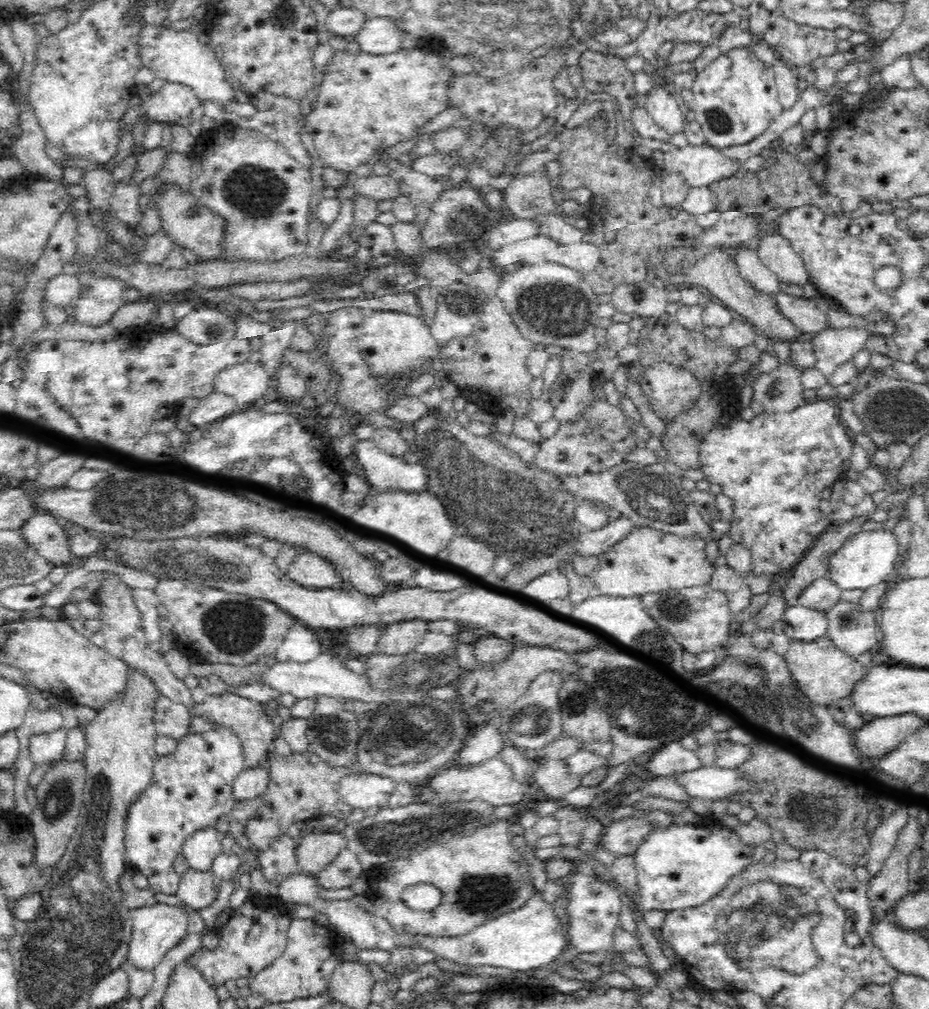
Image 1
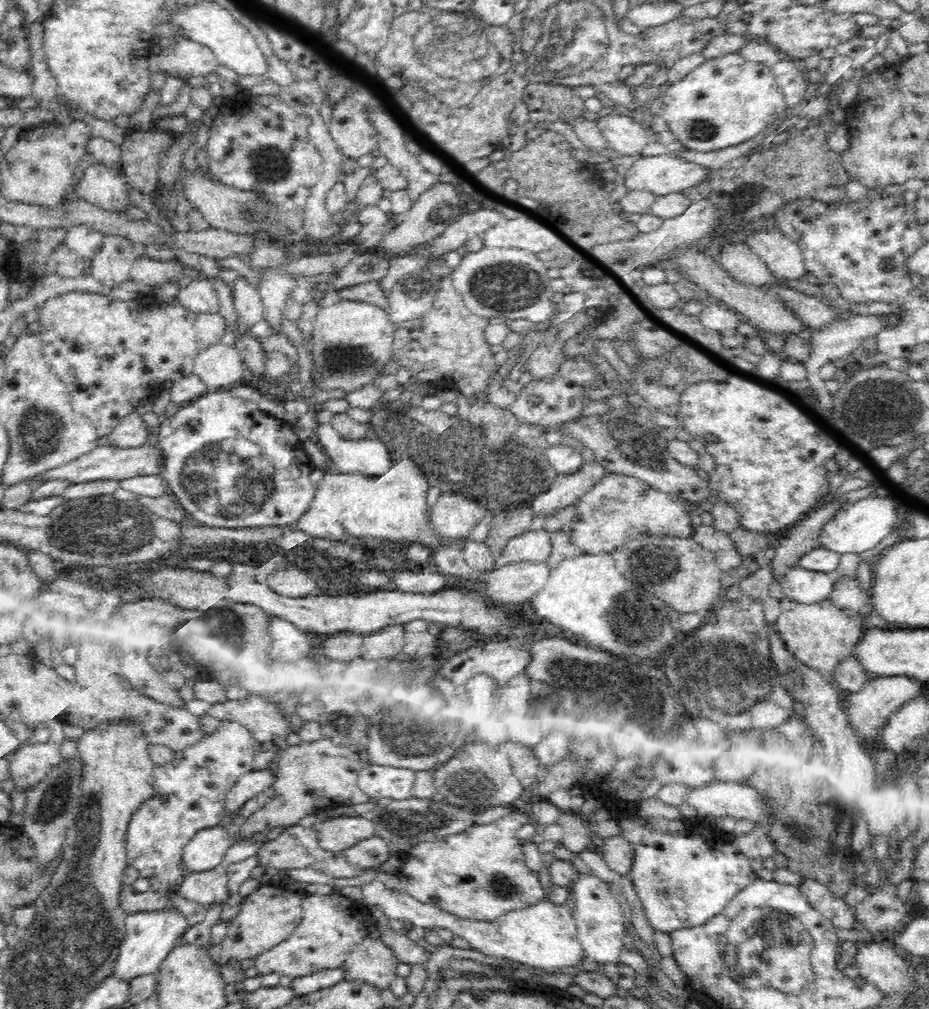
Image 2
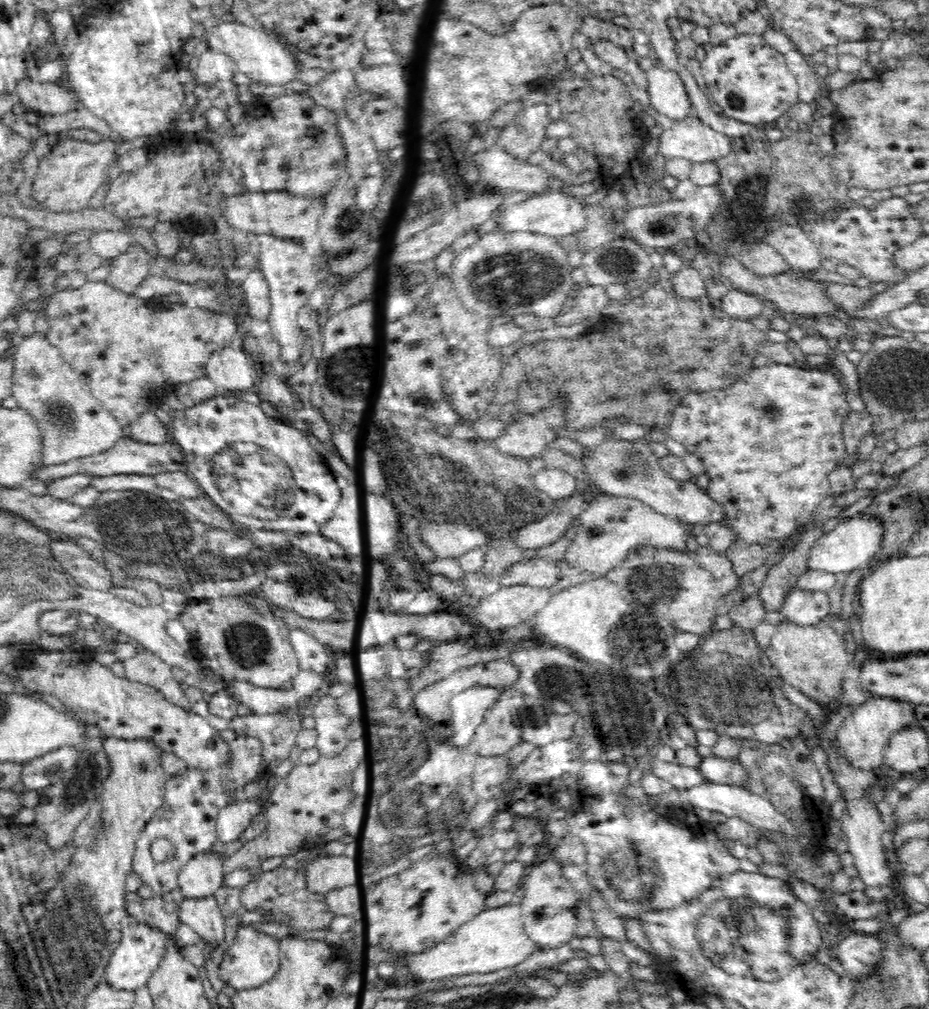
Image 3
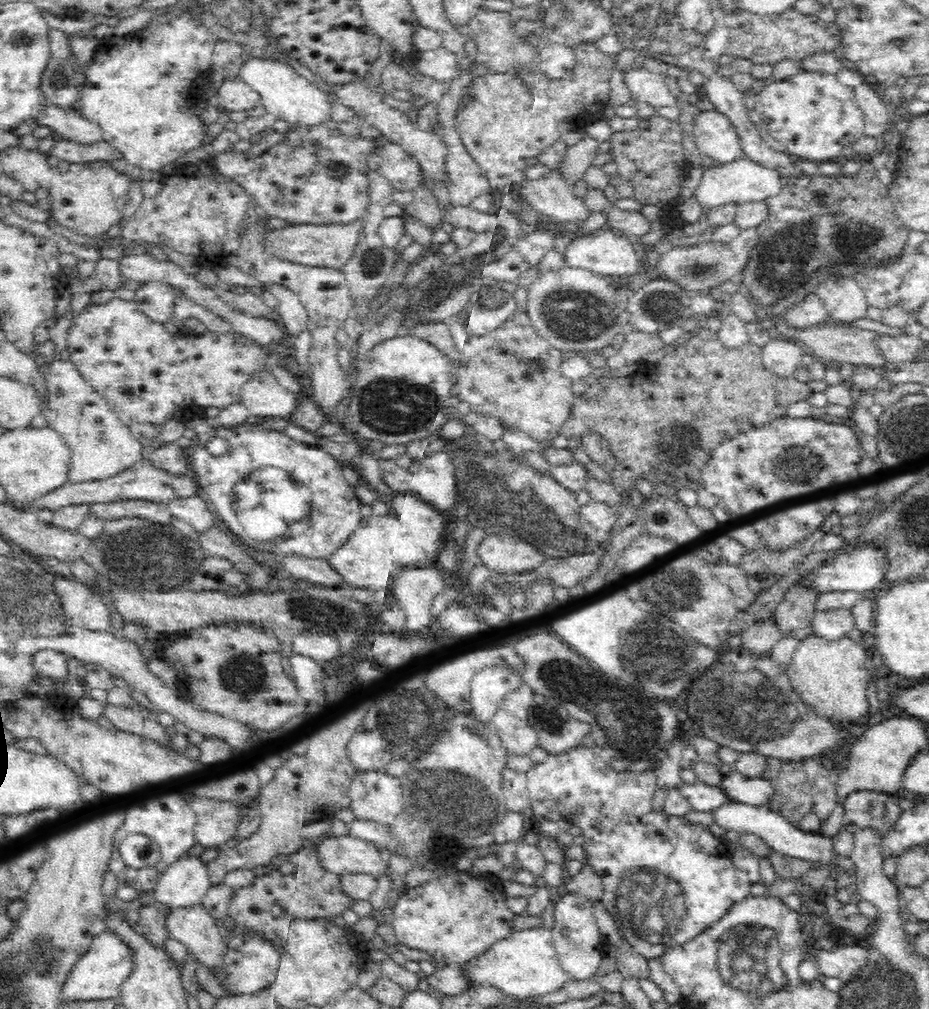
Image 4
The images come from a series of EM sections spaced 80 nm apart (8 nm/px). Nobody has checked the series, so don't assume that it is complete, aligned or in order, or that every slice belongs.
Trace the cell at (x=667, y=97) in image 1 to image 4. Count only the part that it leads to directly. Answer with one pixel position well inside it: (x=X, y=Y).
(x=717, y=139)

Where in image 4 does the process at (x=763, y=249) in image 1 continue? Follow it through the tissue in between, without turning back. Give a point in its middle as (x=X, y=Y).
(x=845, y=302)

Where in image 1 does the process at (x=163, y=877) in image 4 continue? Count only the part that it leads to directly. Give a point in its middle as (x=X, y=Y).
(x=201, y=850)

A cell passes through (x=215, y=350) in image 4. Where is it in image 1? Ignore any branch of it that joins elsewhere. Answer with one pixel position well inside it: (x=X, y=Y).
(x=122, y=386)

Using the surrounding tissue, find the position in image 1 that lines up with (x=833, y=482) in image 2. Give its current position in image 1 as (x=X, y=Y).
(x=832, y=517)

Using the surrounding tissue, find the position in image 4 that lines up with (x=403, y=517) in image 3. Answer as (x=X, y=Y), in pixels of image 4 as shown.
(x=458, y=531)

